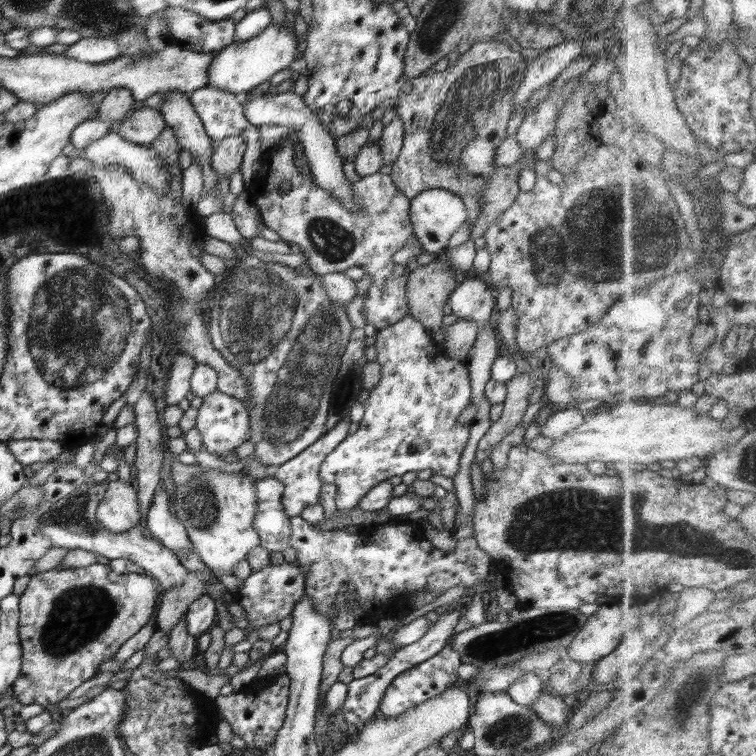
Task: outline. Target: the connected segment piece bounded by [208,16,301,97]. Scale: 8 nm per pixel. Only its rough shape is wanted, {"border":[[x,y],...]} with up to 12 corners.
{"border":[[291,16],[216,55],[209,84],[242,97],[301,54]]}

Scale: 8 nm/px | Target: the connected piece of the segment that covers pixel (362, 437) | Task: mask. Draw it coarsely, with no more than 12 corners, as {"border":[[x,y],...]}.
{"border":[[413,316],[378,330],[381,379],[319,477],[350,512],[406,472],[452,478],[466,360]]}

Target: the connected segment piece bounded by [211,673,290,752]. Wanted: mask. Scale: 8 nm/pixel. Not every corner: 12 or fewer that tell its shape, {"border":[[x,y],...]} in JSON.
{"border":[[290,677],[211,702],[248,751],[267,752],[285,721]]}

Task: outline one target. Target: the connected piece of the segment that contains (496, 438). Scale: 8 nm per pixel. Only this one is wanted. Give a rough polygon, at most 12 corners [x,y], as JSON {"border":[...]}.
{"border":[[527,372],[505,385],[502,414],[479,441],[475,462],[491,456],[505,435],[521,424],[533,382]]}

